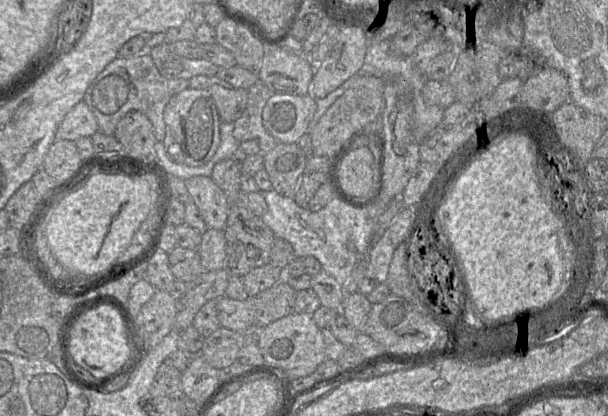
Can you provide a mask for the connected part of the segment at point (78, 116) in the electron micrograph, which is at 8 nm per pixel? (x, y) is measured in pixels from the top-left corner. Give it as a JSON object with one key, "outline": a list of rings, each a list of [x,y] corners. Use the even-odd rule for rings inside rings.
{"outline":[[[84,101],[75,105],[57,128],[55,141],[77,141],[81,137],[91,137],[98,132],[98,124]]]}

